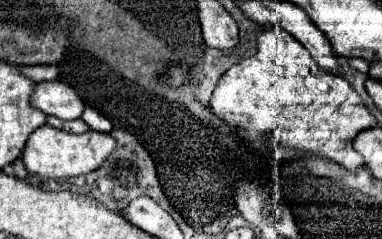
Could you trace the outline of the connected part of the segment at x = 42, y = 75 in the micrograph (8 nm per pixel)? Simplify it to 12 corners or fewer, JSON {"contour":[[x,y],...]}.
{"contour":[[55,65],[21,67],[21,73],[39,83],[59,79]]}

